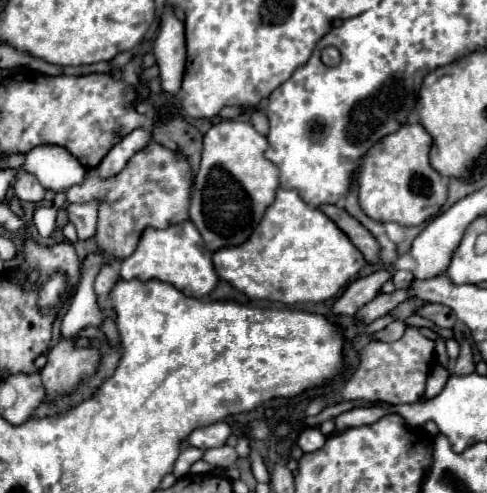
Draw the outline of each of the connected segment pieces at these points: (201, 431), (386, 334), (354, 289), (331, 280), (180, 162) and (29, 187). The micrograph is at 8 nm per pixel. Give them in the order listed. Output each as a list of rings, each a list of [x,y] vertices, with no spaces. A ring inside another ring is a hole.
[[[216,421],[206,427],[198,427],[188,435],[188,443],[198,449],[212,449],[222,447],[230,437],[230,425],[226,421]]]
[[[392,321],[388,327],[384,327],[382,331],[378,331],[374,337],[380,339],[380,341],[398,341],[404,335],[404,329],[406,329],[406,323]]]
[[[382,269],[382,271],[376,271],[368,277],[360,277],[356,281],[352,281],[346,291],[342,293],[342,297],[338,297],[332,305],[332,313],[334,315],[354,315],[362,305],[366,305],[368,301],[372,301],[380,287],[392,277],[390,271]]]
[[[278,187],[274,203],[264,211],[250,239],[238,247],[214,251],[212,261],[218,277],[232,283],[250,299],[268,297],[286,305],[306,301],[320,303],[334,297],[366,263],[362,253],[320,209],[308,207],[296,191],[286,191],[282,187]],[[270,237],[274,239],[262,241]],[[262,253],[270,257],[268,265],[252,265],[254,257]]]
[[[150,143],[138,151],[114,177],[100,179],[94,169],[88,171],[82,185],[74,185],[66,191],[66,201],[88,203],[92,199],[100,199],[102,207],[98,211],[98,233],[94,235],[98,249],[116,259],[126,259],[134,253],[138,239],[146,227],[166,229],[188,219],[190,191],[192,173],[184,155],[170,151],[160,143]]]
[[[16,173],[14,181],[12,181],[14,189],[16,189],[16,197],[20,201],[30,201],[30,203],[38,203],[44,199],[46,189],[38,183],[38,179],[30,173]]]

